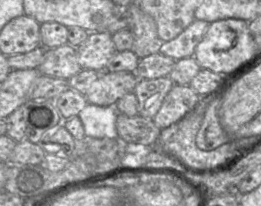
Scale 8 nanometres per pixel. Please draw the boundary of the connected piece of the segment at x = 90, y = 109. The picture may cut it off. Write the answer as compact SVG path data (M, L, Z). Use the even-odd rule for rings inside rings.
M87 103L78 117L82 122L86 137L117 139L117 115L118 112L114 106Z

